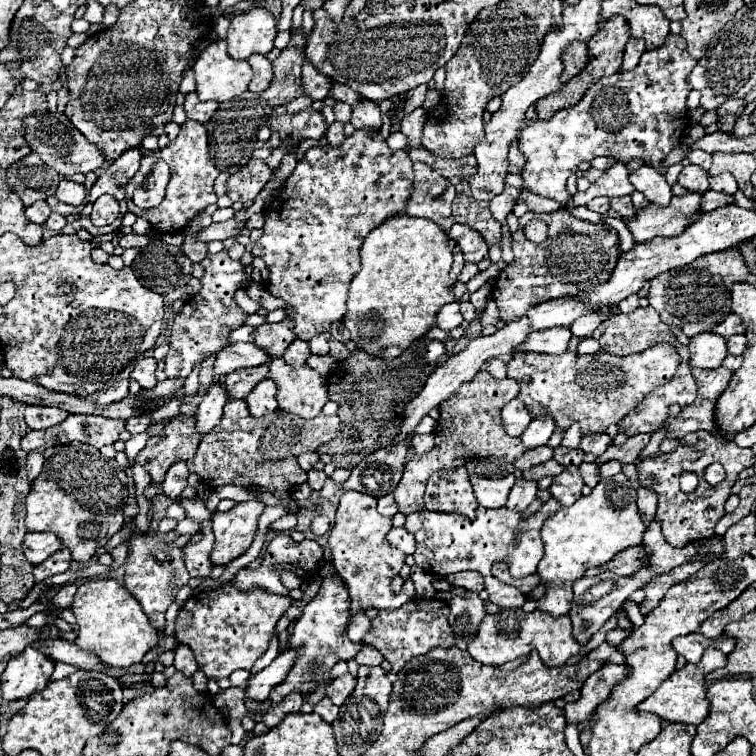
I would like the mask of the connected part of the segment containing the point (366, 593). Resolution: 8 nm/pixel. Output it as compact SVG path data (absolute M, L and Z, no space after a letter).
M343 492L341 502L337 508L335 524L329 532L329 546L333 552L333 566L337 574L345 580L351 596L349 606L349 624L353 618L367 610L383 610L383 606L399 608L405 602L415 598L415 588L411 582L403 584L403 590L399 594L393 594L389 584L399 574L401 566L405 564L405 554L395 550L387 544L385 534L391 530L391 518L383 518L375 510L377 500L373 496L361 494L361 492Z

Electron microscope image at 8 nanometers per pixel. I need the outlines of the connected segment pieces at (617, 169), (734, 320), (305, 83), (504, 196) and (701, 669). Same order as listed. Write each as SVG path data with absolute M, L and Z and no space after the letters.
M615 162L597 182L589 186L587 192L577 192L571 196L573 206L583 206L597 196L627 196L633 194L635 186L629 182L629 170L623 162Z
M729 314L721 324L717 324L713 330L713 334L719 334L723 336L725 340L731 338L733 334L743 334L743 322L739 322L739 316L737 314Z
M304 49L302 57L303 72L301 72L301 86L303 86L305 94L311 96L313 100L323 100L323 98L327 98L327 96L329 96L329 88L331 88L329 78L323 78L323 74L319 74L319 72L313 68L311 60L305 58Z
M505 186L505 190L501 192L501 194L497 194L491 202L489 202L489 210L491 210L491 214L495 216L495 220L499 220L501 224L505 222L505 218L511 214L511 210L513 210L513 206L515 206L515 202L517 202L517 198L519 198L519 190L517 188L513 188L513 186Z
M707 648L703 658L697 664L685 664L685 668L675 670L647 700L643 700L635 710L657 714L665 722L681 722L681 724L701 724L707 718L709 702L705 698L705 676L717 668L723 668L727 662L725 654L715 648Z

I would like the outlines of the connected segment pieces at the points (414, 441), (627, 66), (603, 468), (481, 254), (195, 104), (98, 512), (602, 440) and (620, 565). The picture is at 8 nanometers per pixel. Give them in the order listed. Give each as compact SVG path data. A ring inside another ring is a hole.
M415 434L415 438L411 438L411 446L415 452L425 452L433 446L433 440L431 440L431 434Z
M629 38L627 46L625 46L625 56L623 56L621 70L633 70L643 52L645 52L645 42L637 40L637 38Z
M609 460L609 462L605 462L605 464L599 466L599 478L601 478L601 480L611 478L611 476L615 476L615 474L619 474L619 472L621 472L621 464L615 462L615 460Z
M453 224L453 228L449 230L449 238L457 240L467 262L481 262L483 258L487 258L489 248L477 230L463 224Z
M189 92L189 94L185 94L183 108L187 112L187 118L197 120L197 122L207 122L213 116L213 112L217 110L217 104L215 102L201 102L195 92Z
M59 444L43 452L43 470L27 494L25 528L53 532L71 550L75 562L89 562L97 550L125 526L123 506L129 498L127 474L115 462L87 444Z
M585 434L581 438L581 450L585 454L595 454L595 456L601 456L605 452L607 446L613 444L613 438L609 434Z
M637 546L637 548L627 548L627 550L619 552L615 558L611 558L609 562L603 564L603 570L611 570L619 576L631 576L645 564L647 564L645 546Z

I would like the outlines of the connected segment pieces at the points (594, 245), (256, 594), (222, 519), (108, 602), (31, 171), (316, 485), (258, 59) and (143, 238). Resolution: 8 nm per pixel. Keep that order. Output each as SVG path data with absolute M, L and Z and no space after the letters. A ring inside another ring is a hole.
M567 210L543 214L541 220L549 226L549 234L545 242L535 244L527 240L523 232L529 216L519 218L519 230L513 234L515 260L501 270L493 286L493 300L497 302L505 322L521 318L533 304L555 300L565 294L579 294L591 288L595 282L605 282L615 268L619 238L609 226L595 226L587 220L579 220Z
M235 586L201 590L179 610L175 620L175 638L193 650L199 668L209 678L225 678L239 668L251 670L255 660L267 650L275 624L291 602L291 596L263 594L263 590L241 592L235 590Z
M249 500L235 504L229 512L213 512L211 522L215 548L211 552L211 560L217 566L229 564L251 546L257 534L257 520L263 510L265 502Z
M91 578L81 582L73 598L73 614L79 624L75 644L81 650L93 652L109 666L129 668L131 664L141 662L143 656L159 642L159 632L149 624L137 598L131 596L129 590L115 578Z
M29 154L9 166L7 184L23 200L25 206L31 206L37 200L47 200L55 194L61 176L55 174L49 166L41 162L37 154Z
M313 468L313 470L309 470L309 472L307 472L307 476L309 476L309 478L307 478L307 482L309 482L311 490L317 490L317 492L323 488L323 484L325 484L325 480L327 480L327 474L325 474L323 470L315 470L315 468Z
M253 54L253 56L249 58L249 64L251 64L251 68L253 68L253 80L251 80L249 92L259 94L259 92L263 92L263 90L269 86L271 78L273 78L273 64L271 64L271 60L269 60L267 56L263 56L263 54Z
M125 234L125 236L121 236L119 246L121 246L121 248L131 248L131 246L143 248L143 246L147 246L150 241L151 237L149 235Z

